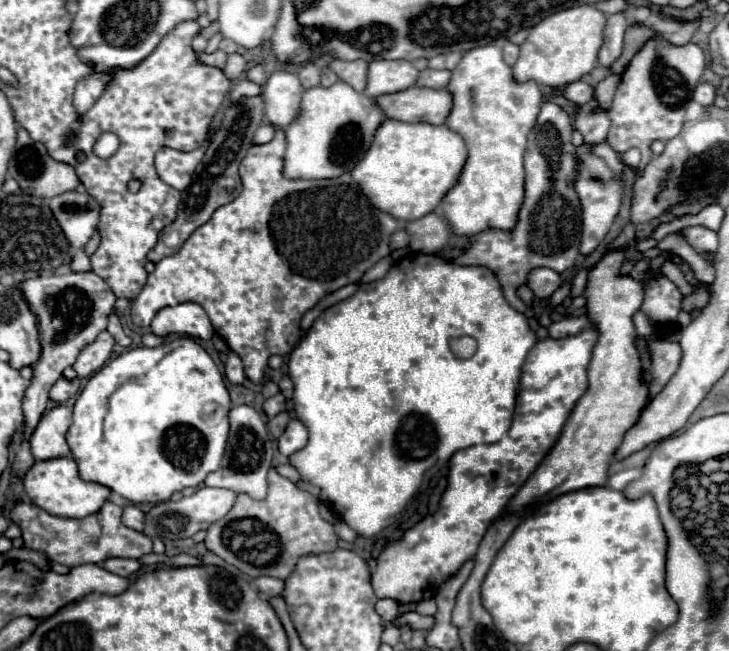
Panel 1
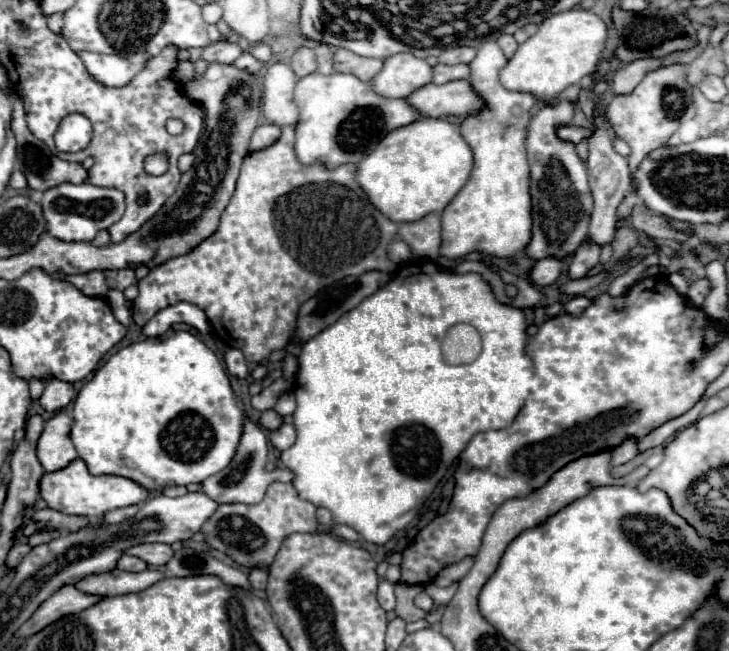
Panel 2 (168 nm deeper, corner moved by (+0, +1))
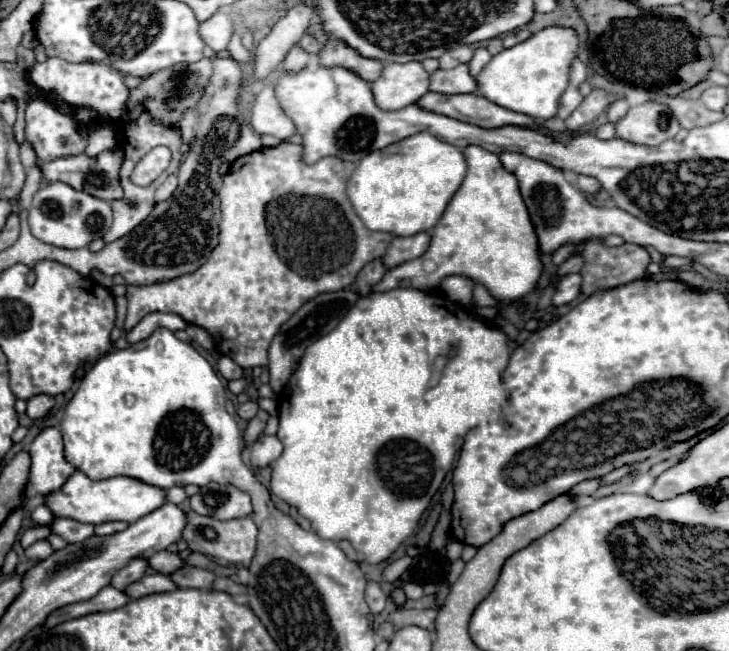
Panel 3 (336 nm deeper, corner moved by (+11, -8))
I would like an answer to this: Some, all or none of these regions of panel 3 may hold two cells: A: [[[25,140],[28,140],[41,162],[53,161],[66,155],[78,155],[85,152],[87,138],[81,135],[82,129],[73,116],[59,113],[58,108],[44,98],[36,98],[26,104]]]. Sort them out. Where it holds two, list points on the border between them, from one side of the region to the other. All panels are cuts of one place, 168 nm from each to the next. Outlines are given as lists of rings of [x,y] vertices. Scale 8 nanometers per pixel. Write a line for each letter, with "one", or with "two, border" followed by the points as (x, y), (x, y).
A: one

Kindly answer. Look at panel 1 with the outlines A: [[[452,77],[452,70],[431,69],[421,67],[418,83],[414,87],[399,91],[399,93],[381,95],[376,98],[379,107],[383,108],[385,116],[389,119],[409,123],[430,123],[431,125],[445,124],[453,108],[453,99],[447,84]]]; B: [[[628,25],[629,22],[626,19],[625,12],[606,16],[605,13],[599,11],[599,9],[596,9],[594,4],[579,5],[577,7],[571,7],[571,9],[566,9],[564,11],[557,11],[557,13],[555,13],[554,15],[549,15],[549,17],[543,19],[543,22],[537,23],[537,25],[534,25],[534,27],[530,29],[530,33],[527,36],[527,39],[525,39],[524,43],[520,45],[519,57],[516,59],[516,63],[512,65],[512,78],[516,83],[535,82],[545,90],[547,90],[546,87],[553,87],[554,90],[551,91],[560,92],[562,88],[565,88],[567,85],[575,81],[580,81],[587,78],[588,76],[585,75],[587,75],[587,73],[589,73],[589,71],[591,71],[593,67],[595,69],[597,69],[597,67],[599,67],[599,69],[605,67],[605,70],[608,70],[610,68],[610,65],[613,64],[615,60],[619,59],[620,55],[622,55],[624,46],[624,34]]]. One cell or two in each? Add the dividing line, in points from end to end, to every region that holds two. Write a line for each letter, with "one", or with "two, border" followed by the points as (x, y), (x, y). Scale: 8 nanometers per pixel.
A: two, border (416, 86), (431, 88), (446, 88)
B: two, border (608, 16), (603, 30), (602, 43), (597, 52), (596, 61), (598, 66)

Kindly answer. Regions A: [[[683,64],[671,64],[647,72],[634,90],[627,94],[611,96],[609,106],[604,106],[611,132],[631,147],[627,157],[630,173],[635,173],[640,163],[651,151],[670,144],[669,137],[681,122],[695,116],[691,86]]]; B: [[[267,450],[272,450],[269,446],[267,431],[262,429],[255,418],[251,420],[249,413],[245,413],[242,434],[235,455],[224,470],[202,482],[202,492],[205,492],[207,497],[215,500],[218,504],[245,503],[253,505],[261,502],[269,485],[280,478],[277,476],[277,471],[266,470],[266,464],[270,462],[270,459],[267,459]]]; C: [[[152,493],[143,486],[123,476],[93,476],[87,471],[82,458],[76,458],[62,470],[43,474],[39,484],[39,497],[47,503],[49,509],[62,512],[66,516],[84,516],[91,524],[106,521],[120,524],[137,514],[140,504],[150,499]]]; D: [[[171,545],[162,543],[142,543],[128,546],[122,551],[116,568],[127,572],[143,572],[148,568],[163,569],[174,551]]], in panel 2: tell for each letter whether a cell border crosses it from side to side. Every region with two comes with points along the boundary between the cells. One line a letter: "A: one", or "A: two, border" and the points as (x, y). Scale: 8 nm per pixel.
A: one
B: one
C: two, border (139, 505), (131, 504), (115, 507), (108, 511), (102, 517), (103, 519)
D: two, border (122, 555), (129, 554), (139, 557), (149, 567)

